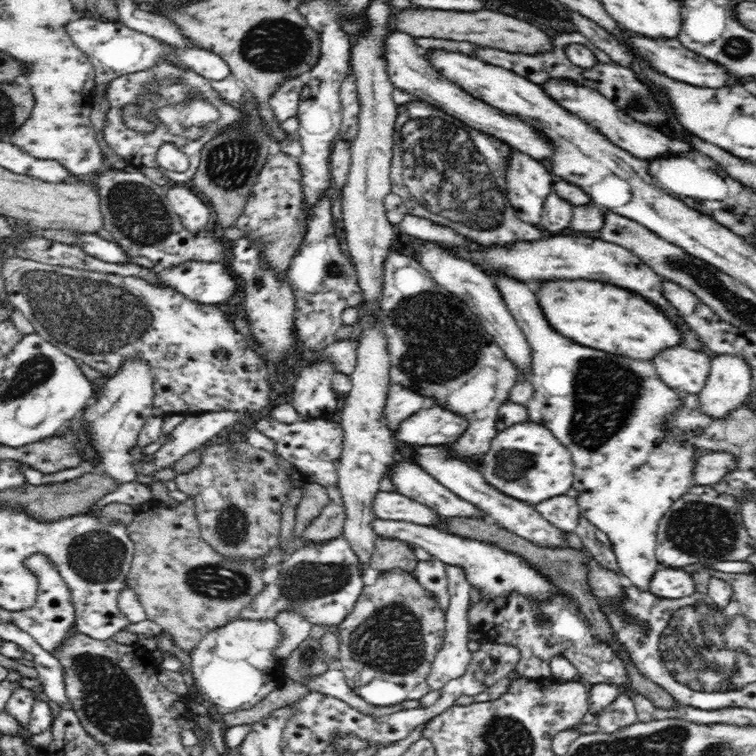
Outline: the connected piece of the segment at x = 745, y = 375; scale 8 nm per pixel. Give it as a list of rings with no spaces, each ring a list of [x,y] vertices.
[[[713,354],[706,384],[697,394],[699,409],[706,416],[722,419],[748,402],[752,371],[741,356]]]

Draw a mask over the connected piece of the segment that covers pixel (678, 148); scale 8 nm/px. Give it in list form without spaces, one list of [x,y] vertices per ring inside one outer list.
[[[548,79],[548,82],[542,86],[544,92],[550,98],[561,106],[566,108],[570,114],[576,114],[578,118],[582,118],[586,124],[590,124],[592,128],[596,128],[598,132],[602,132],[604,136],[614,144],[629,152],[632,156],[636,156],[642,160],[652,160],[660,155],[677,155],[678,153],[685,153],[692,148],[682,140],[672,140],[671,137],[664,136],[662,132],[656,132],[658,128],[648,125],[640,124],[636,120],[632,120],[628,114],[624,114],[618,106],[614,106],[614,102],[610,102],[606,96],[602,96],[600,92],[580,86],[576,82],[570,80]]]

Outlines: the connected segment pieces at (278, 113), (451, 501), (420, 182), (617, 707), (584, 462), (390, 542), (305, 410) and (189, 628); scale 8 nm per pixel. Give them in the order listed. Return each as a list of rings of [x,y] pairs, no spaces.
[[[292,77],[282,81],[276,92],[269,98],[269,106],[277,122],[297,116],[300,102],[300,91],[304,83],[302,77]]]
[[[398,460],[388,466],[386,473],[396,485],[394,491],[433,508],[444,519],[486,517],[484,511],[458,497],[416,463]]]
[[[424,101],[400,104],[397,109],[390,166],[391,192],[405,201],[408,215],[444,224],[482,246],[510,247],[513,243],[542,240],[542,228],[519,220],[507,199],[506,166],[512,150],[508,143],[469,128],[461,120]]]
[[[620,694],[598,717],[600,732],[611,734],[622,728],[630,727],[638,721],[637,712],[632,699]]]
[[[492,271],[490,275],[508,311],[526,335],[531,348],[531,374],[527,381],[532,384],[535,393],[528,402],[530,420],[536,424],[544,424],[548,430],[552,430],[558,442],[568,448],[574,465],[573,487],[578,490],[575,499],[580,507],[581,516],[586,517],[598,530],[608,535],[610,547],[620,567],[620,574],[628,578],[638,589],[649,590],[651,576],[664,568],[655,555],[660,519],[670,510],[672,503],[696,485],[692,475],[697,460],[696,445],[684,439],[674,439],[668,431],[670,420],[682,406],[684,398],[680,396],[683,395],[666,386],[658,378],[652,362],[614,356],[566,340],[546,321],[533,284],[518,281],[504,273]]]
[[[378,537],[368,565],[380,573],[388,572],[392,568],[413,573],[417,564],[418,559],[410,544],[397,539]]]
[[[313,360],[302,368],[291,392],[291,405],[304,422],[324,419],[341,407],[341,399],[331,387],[336,374],[333,364],[325,360]]]
[[[190,496],[183,504],[173,509],[150,508],[146,512],[136,513],[134,520],[131,520],[126,527],[134,543],[134,558],[125,586],[134,589],[147,619],[159,624],[164,632],[172,636],[178,648],[187,653],[197,646],[204,635],[236,619],[239,612],[248,608],[254,596],[258,596],[266,586],[266,582],[262,579],[262,557],[257,559],[224,557],[202,539],[194,501]]]

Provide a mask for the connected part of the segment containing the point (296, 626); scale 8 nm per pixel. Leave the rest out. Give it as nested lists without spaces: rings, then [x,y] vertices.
[[[284,609],[275,616],[275,621],[282,627],[282,636],[278,640],[278,648],[276,648],[275,656],[286,660],[294,649],[308,637],[310,632],[310,621],[304,619],[302,613],[292,611],[292,609]]]

